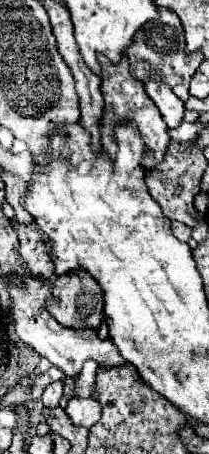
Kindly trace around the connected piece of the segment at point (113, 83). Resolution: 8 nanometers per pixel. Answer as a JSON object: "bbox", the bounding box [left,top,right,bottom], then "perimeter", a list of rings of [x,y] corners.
{"bbox":[98,56,170,162],"perimeter":[[[98,56],[100,64],[102,64],[102,72],[100,72],[100,78],[102,78],[102,96],[104,96],[104,112],[102,112],[102,146],[106,148],[106,152],[110,152],[110,156],[116,156],[116,142],[112,138],[112,132],[114,132],[114,126],[116,124],[122,124],[122,122],[136,122],[140,132],[142,132],[142,140],[146,142],[148,148],[152,148],[156,160],[160,162],[166,154],[166,146],[170,142],[168,134],[166,134],[166,124],[158,112],[158,108],[154,106],[154,102],[148,98],[148,94],[144,92],[144,84],[138,82],[130,70],[128,70],[128,60],[126,56],[122,56],[122,60],[118,64],[110,64],[110,60],[106,60],[106,56]]]}

